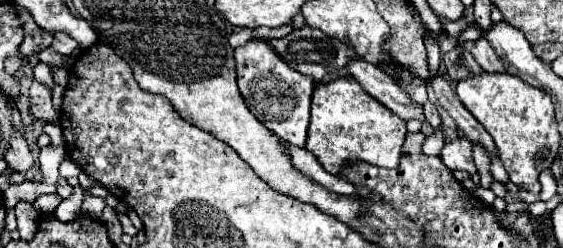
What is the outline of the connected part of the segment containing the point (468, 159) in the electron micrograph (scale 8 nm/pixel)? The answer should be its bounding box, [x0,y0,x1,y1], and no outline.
[440,137,476,175]

